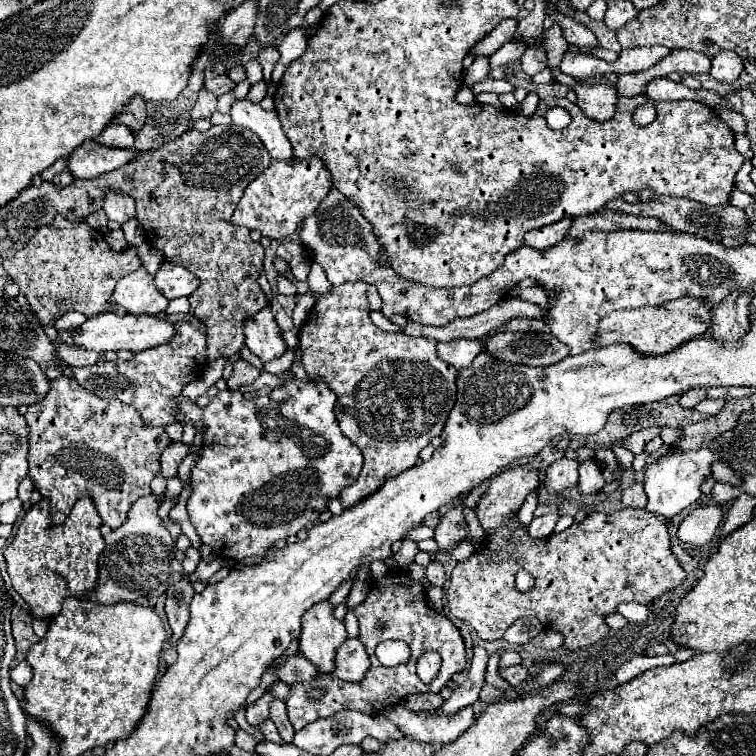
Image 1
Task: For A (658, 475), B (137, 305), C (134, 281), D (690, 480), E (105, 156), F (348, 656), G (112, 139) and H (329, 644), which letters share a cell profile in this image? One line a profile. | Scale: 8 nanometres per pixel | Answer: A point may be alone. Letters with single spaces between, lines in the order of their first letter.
A D
B C
E
F
G
H

